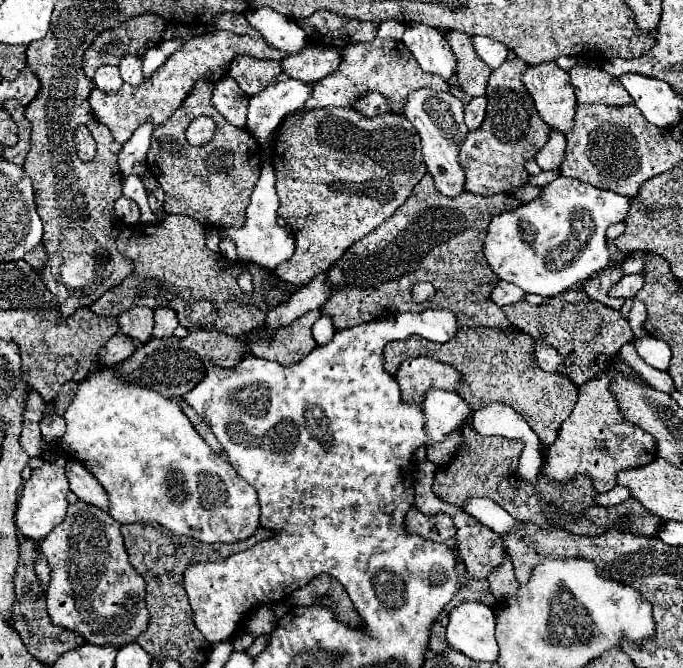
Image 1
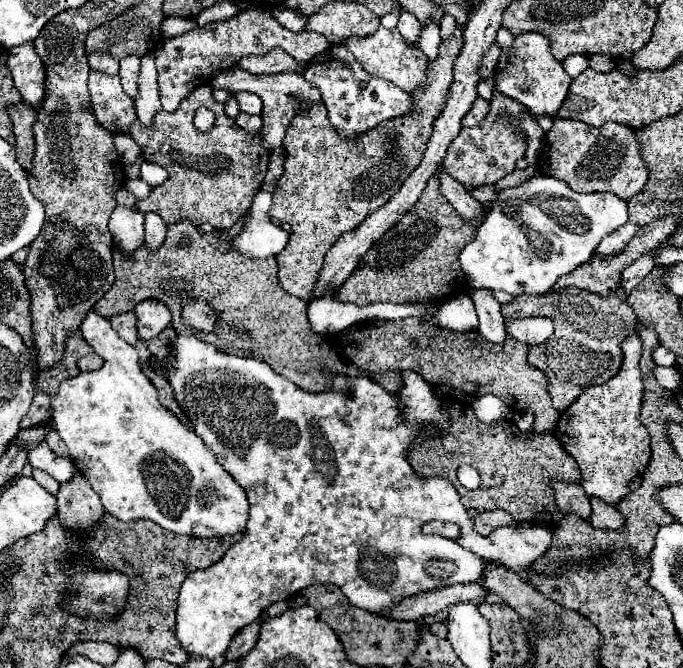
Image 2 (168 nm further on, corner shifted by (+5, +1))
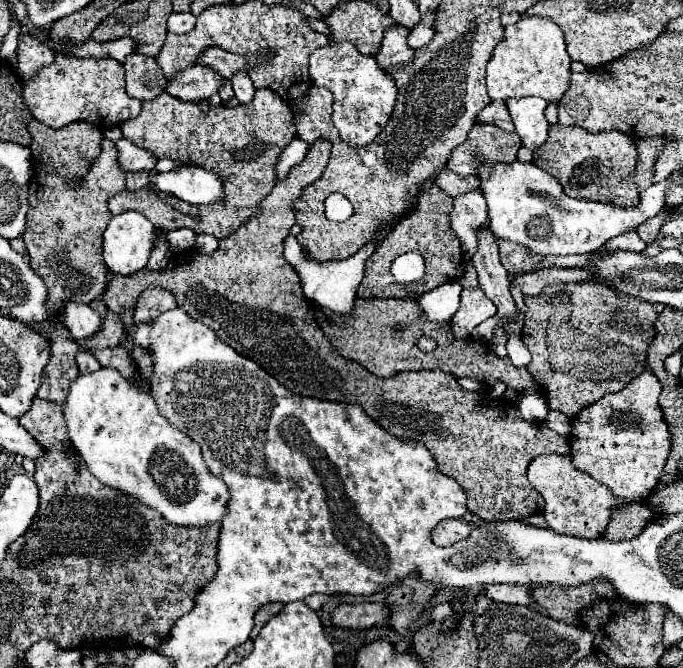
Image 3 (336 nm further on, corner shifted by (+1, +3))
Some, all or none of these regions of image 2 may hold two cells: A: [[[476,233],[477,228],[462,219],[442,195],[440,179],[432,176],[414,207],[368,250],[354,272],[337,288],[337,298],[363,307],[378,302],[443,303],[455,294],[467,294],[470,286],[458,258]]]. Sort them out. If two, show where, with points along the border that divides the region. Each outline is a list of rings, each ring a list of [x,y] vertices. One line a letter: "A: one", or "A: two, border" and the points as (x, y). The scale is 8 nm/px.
A: one

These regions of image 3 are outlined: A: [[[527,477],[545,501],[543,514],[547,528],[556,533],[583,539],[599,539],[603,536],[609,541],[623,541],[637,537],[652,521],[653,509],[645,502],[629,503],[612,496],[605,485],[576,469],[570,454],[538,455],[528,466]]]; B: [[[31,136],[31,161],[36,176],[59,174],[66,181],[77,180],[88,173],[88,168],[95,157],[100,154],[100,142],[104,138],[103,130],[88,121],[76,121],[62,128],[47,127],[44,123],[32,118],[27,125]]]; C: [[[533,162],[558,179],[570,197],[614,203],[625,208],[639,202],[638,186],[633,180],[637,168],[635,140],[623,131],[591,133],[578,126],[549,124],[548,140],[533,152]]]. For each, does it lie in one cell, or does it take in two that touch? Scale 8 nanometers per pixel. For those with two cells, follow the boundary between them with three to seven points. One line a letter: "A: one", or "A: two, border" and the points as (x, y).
A: two, border (627, 502), (614, 506), (610, 510), (609, 520), (604, 527), (603, 535)
B: one
C: one

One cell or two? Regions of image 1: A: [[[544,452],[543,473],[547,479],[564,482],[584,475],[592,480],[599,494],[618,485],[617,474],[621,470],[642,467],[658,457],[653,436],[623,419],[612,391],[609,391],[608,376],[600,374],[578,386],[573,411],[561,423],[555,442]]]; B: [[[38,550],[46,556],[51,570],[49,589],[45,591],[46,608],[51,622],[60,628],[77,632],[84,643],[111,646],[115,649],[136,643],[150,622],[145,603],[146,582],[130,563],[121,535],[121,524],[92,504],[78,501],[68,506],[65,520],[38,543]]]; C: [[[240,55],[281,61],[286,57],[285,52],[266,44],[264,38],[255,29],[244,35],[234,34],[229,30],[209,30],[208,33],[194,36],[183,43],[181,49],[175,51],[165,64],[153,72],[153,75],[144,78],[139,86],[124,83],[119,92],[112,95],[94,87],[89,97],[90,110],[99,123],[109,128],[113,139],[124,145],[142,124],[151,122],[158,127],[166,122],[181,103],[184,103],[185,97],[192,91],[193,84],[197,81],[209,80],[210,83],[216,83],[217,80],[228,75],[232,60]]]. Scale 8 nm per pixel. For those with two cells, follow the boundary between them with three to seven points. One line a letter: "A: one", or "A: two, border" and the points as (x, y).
A: one
B: one
C: one

